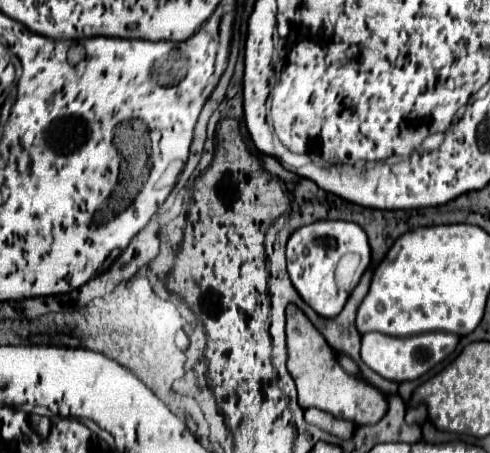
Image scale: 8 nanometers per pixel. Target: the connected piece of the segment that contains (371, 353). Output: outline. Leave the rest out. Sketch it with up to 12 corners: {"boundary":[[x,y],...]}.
{"boundary":[[369,332],[361,358],[383,378],[417,380],[449,354],[451,332]]}

